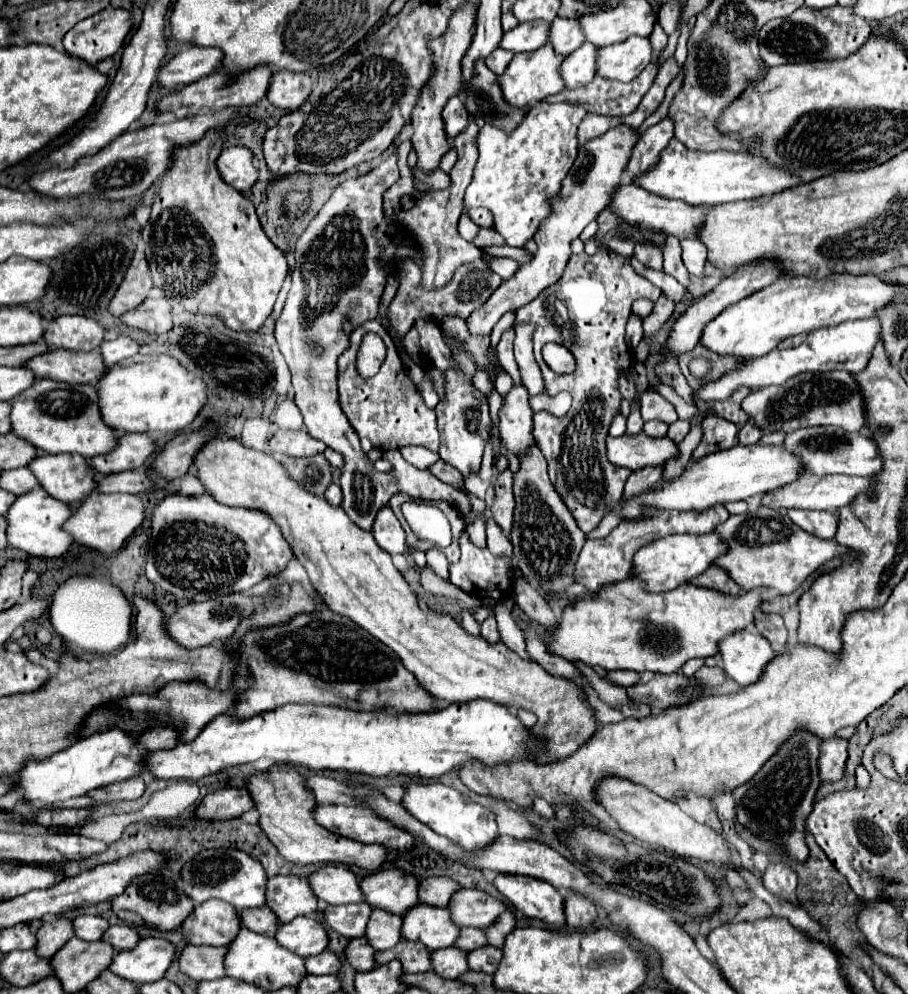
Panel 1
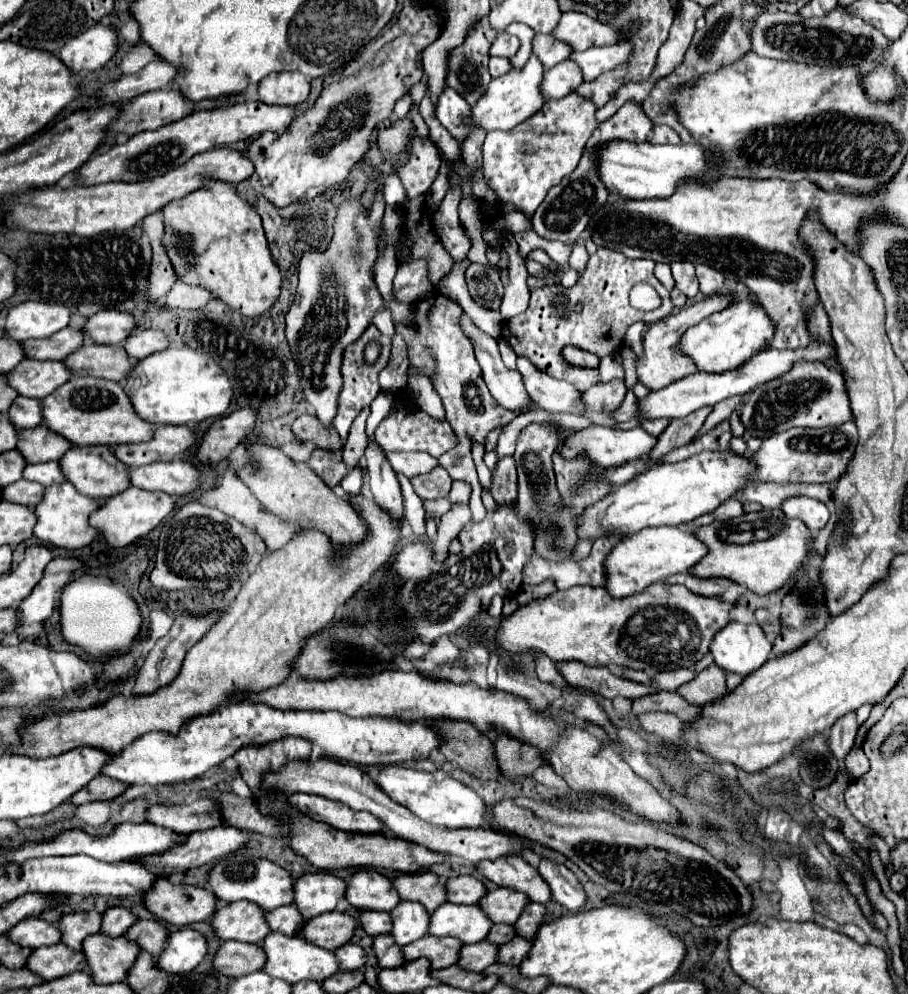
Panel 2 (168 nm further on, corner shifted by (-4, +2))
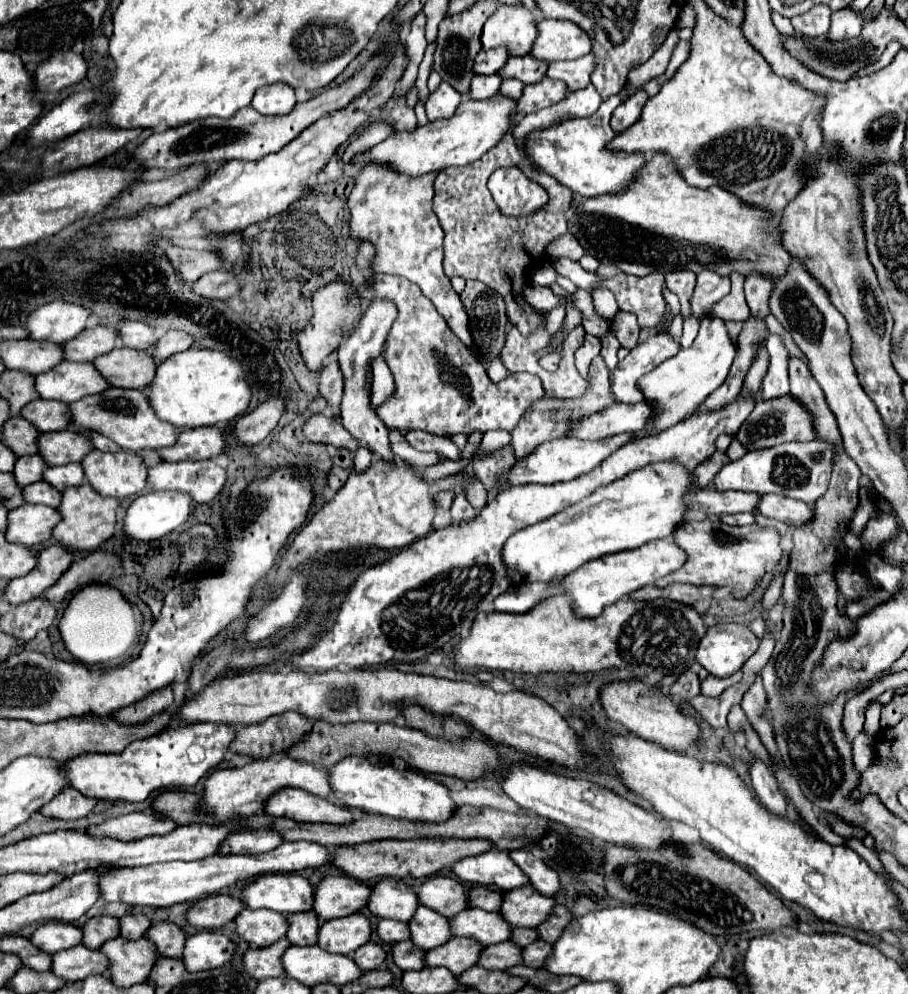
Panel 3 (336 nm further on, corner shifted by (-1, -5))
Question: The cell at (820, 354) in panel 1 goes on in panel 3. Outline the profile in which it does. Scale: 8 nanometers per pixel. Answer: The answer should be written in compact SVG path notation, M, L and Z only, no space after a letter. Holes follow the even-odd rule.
M615 403L603 411L585 417L581 423L573 425L569 437L577 439L603 439L619 435L625 431L643 431L647 419L651 417L651 407L647 403Z

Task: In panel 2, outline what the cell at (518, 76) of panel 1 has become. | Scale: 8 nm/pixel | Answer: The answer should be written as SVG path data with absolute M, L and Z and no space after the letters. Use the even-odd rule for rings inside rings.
M530 56L528 64L522 70L510 70L506 76L492 80L488 84L488 90L484 92L484 96L472 106L466 124L470 128L482 128L484 132L512 130L522 120L530 118L534 112L538 112L538 108L542 108L542 104L546 102L538 90L540 82L542 82L542 74L544 74L542 64L538 64L538 60L534 60L534 56Z

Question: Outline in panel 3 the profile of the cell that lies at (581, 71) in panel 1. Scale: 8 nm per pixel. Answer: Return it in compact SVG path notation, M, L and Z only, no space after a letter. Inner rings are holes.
M541 79L535 85L525 85L523 95L519 97L521 113L535 113L539 109L551 107L567 97L567 83L559 83L559 79Z

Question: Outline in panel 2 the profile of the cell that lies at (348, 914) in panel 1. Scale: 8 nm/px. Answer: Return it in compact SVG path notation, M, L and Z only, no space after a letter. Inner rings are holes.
M362 912L362 928L370 936L390 934L392 932L392 918L388 912Z

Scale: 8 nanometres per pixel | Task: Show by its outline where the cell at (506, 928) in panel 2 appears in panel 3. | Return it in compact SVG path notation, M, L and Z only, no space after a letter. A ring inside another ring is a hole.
M515 927L515 929L511 931L511 939L509 939L509 941L517 943L519 947L525 947L525 945L529 945L533 939L537 939L537 933L535 933L533 929L521 929L521 927Z

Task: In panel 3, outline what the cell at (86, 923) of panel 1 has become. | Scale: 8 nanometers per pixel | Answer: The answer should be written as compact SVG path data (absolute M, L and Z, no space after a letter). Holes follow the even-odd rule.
M125 915L119 919L119 935L125 939L139 939L149 929L151 921L145 915Z

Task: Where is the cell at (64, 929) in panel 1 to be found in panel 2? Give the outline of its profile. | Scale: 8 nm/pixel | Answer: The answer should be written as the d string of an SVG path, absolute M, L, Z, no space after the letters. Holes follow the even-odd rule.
M74 912L66 914L60 920L60 932L62 942L74 950L82 950L82 942L86 936L98 934L102 926L102 914L100 912Z

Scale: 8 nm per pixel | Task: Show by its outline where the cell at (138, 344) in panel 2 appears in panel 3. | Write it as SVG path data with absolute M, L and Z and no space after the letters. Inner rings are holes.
M169 331L155 343L155 349L151 351L151 355L153 355L155 361L161 361L161 359L167 359L175 353L181 353L181 351L189 349L191 345L193 345L193 337L189 333Z

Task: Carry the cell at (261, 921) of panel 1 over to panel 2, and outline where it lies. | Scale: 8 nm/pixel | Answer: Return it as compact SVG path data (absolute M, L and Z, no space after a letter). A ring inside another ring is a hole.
M294 904L270 910L270 912L266 912L266 918L268 918L268 924L274 932L280 932L286 936L296 936L306 922Z

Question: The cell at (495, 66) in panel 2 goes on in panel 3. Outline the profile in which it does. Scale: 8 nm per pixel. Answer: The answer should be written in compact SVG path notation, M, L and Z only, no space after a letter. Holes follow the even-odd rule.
M495 73L495 75L477 75L471 83L469 97L471 99L489 99L491 95L495 95L499 91L501 81L503 79L499 79L499 73Z

